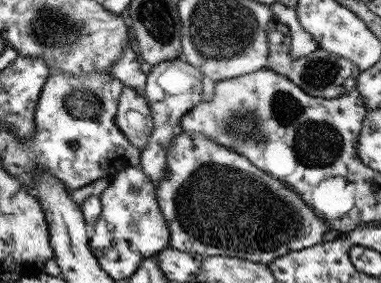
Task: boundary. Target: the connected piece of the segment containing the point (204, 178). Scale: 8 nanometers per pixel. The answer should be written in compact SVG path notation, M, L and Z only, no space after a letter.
M184 131L171 141L166 152L165 176L156 190L158 207L166 223L169 223L169 245L178 251L202 256L238 257L269 265L291 251L316 246L326 233L325 221L318 219L302 195L283 180L274 179L274 176L255 167L245 156L196 131Z

